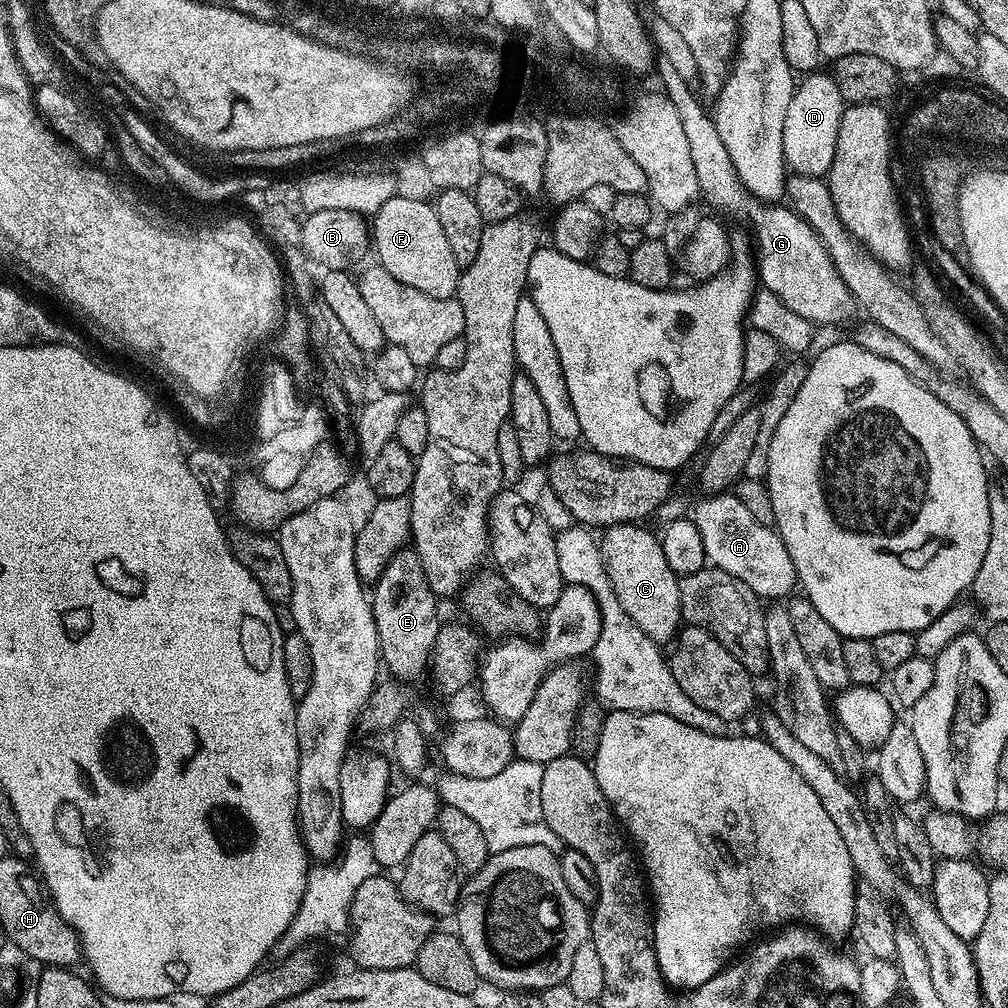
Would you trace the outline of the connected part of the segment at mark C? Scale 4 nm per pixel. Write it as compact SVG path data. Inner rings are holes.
M640 522L611 525L600 540L600 553L610 586L618 602L622 602L622 610L634 618L642 634L664 646L675 641L682 627L680 581L669 562L666 562L661 537L644 527L648 526Z

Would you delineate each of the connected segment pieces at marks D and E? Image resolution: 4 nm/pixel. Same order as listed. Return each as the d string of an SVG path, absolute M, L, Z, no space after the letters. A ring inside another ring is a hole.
M817 70L805 75L801 79L804 81L795 85L790 110L786 110L786 122L782 126L784 162L798 176L827 177L834 162L838 126L842 122L846 102L835 79L831 75L823 76L822 73Z
M401 550L382 570L372 592L373 612L379 634L383 665L395 679L406 682L410 674L420 676L427 671L433 644L441 621L438 618L438 598L426 582L422 562L415 550Z

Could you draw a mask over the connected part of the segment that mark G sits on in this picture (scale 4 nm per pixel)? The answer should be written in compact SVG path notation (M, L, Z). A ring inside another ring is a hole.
M661 59L658 64L660 80L664 83L663 95L674 102L678 118L686 130L690 141L690 156L694 158L694 172L698 174L701 193L720 212L749 220L756 231L754 240L754 264L758 269L758 280L763 287L769 288L794 314L811 320L813 325L844 324L852 315L857 315L858 305L850 290L842 282L826 246L820 235L806 223L791 207L780 202L765 202L744 189L744 183L730 162L730 154L718 134L715 119L700 105L688 80L683 76L681 65Z

